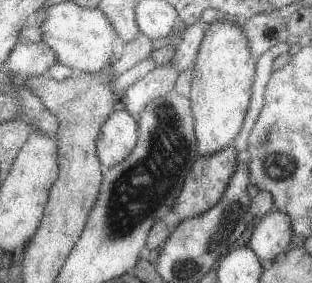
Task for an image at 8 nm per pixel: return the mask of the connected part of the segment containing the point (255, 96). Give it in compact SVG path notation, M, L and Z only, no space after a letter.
M281 42L281 44L275 44L271 46L265 54L261 54L257 60L255 60L255 76L253 76L253 84L251 84L251 100L249 100L249 108L247 108L247 114L245 114L245 122L237 134L237 138L231 142L231 146L239 152L245 152L247 150L247 136L249 136L249 128L251 124L255 122L257 118L257 112L261 108L261 96L263 96L263 88L265 88L265 82L269 80L271 72L273 72L273 64L275 64L275 58L279 54L285 54L289 50L287 42Z

